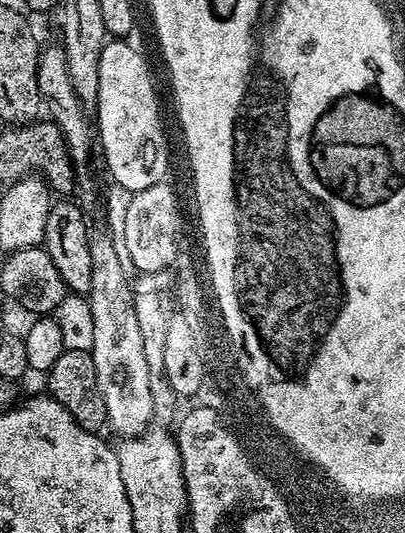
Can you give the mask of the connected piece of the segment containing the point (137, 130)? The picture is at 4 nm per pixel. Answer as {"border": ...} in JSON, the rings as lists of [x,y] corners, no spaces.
{"border":[[[109,41],[102,49],[102,56],[99,57],[99,91],[97,104],[95,106],[95,131],[99,136],[99,151],[105,154],[105,163],[109,166],[109,171],[113,174],[112,182],[119,186],[125,186],[131,192],[147,189],[148,186],[162,182],[166,178],[165,170],[169,167],[169,151],[165,148],[165,131],[161,128],[161,111],[157,108],[157,91],[153,88],[153,75],[149,72],[149,63],[132,47],[129,41]]]}

